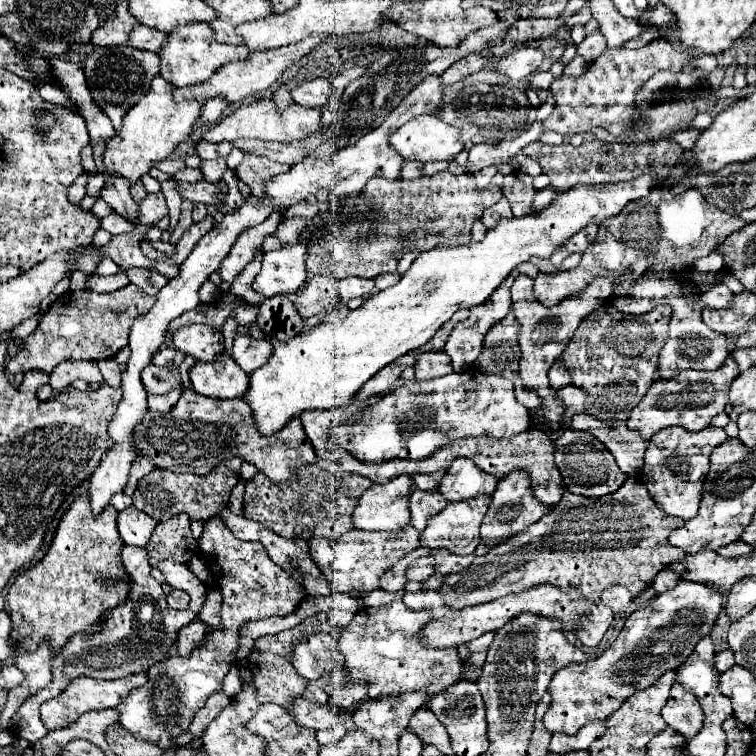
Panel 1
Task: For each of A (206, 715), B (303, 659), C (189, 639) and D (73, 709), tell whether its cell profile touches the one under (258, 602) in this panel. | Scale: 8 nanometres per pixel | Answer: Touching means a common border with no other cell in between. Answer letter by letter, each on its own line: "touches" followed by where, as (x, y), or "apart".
A: touches (192, 718)
B: apart
C: touches (195, 647)
D: touches (132, 689)

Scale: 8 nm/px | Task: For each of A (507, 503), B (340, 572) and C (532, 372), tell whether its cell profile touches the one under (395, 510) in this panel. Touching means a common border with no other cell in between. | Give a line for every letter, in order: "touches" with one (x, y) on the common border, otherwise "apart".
A: apart
B: touches (386, 531)
C: apart

